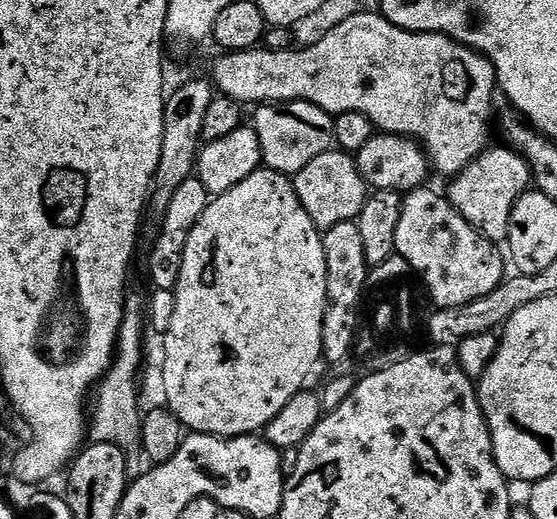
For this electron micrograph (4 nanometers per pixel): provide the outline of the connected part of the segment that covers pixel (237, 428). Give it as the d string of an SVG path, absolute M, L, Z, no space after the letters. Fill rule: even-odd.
M259 167L252 175L248 175L248 179L244 179L240 183L236 183L236 187L232 187L227 193L219 193L210 202L210 206L204 211L204 215L200 215L190 232L185 234L184 244L182 249L182 266L178 269L178 285L173 286L174 298L176 299L176 311L172 311L172 324L169 325L168 331L164 335L166 346L162 349L162 393L166 396L165 404L168 406L170 412L174 413L179 421L187 430L195 433L210 433L214 437L244 437L247 435L257 434L259 431L265 430L267 423L269 423L276 414L287 405L297 393L303 392L306 380L310 377L310 372L314 369L314 364L323 360L322 354L322 324L324 323L325 313L327 309L327 295L328 291L328 266L325 263L325 249L322 242L323 234L320 232L317 225L312 223L312 219L308 215L308 211L304 211L304 207L300 203L300 199L294 190L293 180L285 173L277 173L274 169Z

